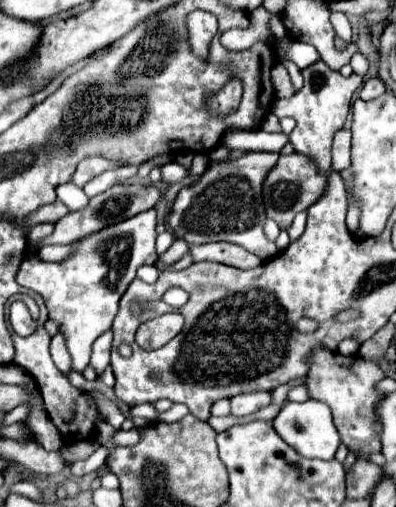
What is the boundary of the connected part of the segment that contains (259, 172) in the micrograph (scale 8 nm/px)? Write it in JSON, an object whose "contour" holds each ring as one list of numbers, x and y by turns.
{"contour":[[244,153,240,159,212,163,206,173,192,185,180,189,172,209,168,213,168,223,178,239,186,243,210,243,228,241,244,247,246,251,258,255,262,261,278,253,276,243,268,241,264,235,266,211,262,203,262,183,266,175,278,161,278,153]]}

